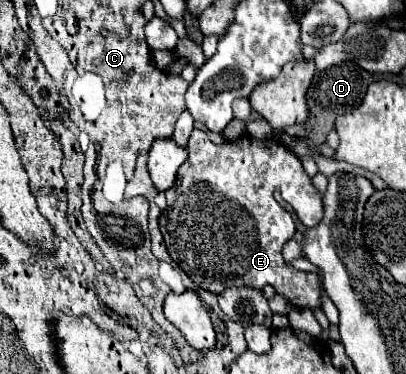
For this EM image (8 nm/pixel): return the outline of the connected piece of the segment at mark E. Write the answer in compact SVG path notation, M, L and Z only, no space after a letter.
M193 129L187 151L189 157L181 165L175 185L165 193L167 209L159 217L159 227L171 259L189 275L197 287L205 291L219 295L229 287L261 289L263 285L271 285L279 295L289 299L293 307L319 309L321 277L317 273L297 271L281 257L281 247L295 233L295 221L293 215L275 201L275 189L281 191L283 201L291 205L297 219L303 219L305 227L315 227L323 217L321 193L311 185L299 157L277 139L255 139L243 135L235 141L215 145L207 139L205 131L199 129Z

